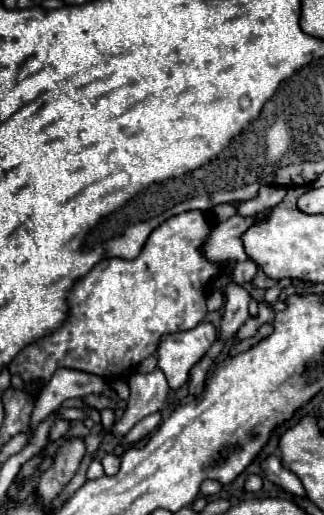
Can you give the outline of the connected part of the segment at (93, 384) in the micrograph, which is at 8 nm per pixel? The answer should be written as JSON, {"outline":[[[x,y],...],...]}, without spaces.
{"outline":[[[76,369],[56,371],[56,375],[52,375],[52,379],[38,393],[36,407],[32,411],[32,427],[38,427],[38,423],[44,421],[52,411],[56,411],[62,405],[62,401],[72,397],[86,397],[90,393],[104,393],[106,389],[108,383],[100,375]]]}

